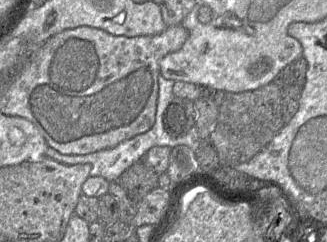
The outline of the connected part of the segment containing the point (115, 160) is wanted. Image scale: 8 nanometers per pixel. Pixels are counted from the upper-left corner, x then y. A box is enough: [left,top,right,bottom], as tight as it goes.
[45,75,202,182]

